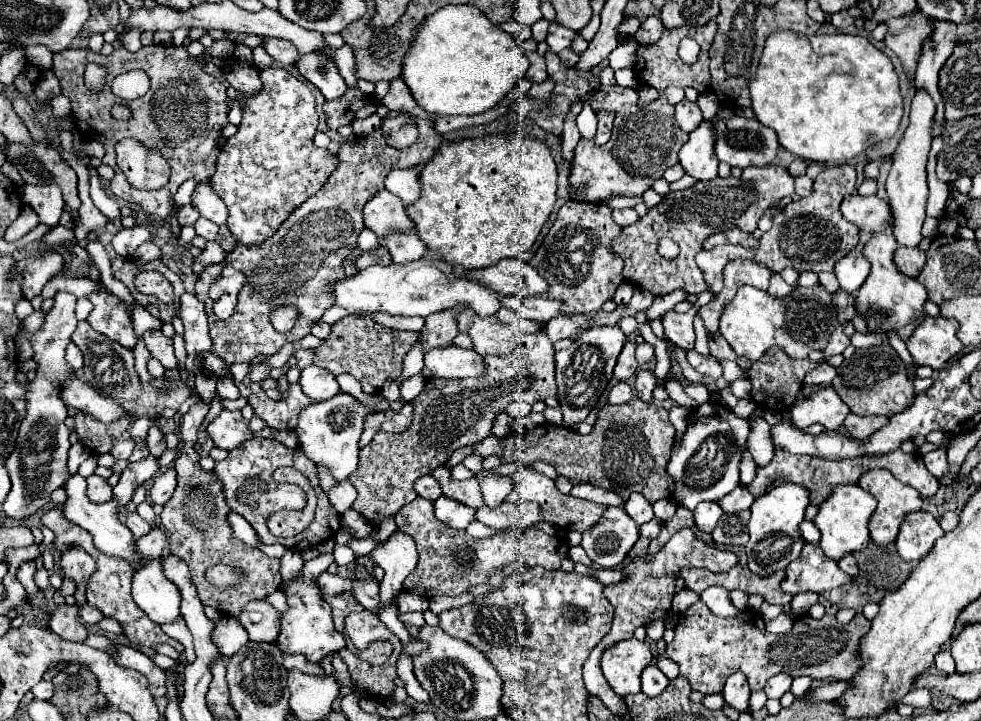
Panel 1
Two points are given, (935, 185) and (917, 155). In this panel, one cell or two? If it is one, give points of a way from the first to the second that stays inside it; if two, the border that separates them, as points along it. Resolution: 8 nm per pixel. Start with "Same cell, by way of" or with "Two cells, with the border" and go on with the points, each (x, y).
Two cells, with the border (926, 217), (926, 203), (929, 193), (926, 167), (928, 163), (928, 155), (931, 150), (932, 139)

